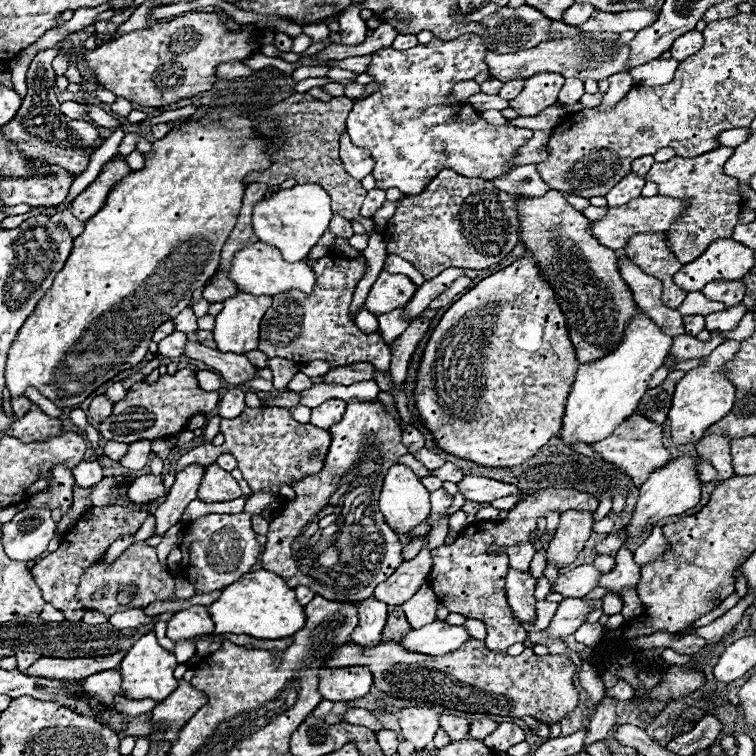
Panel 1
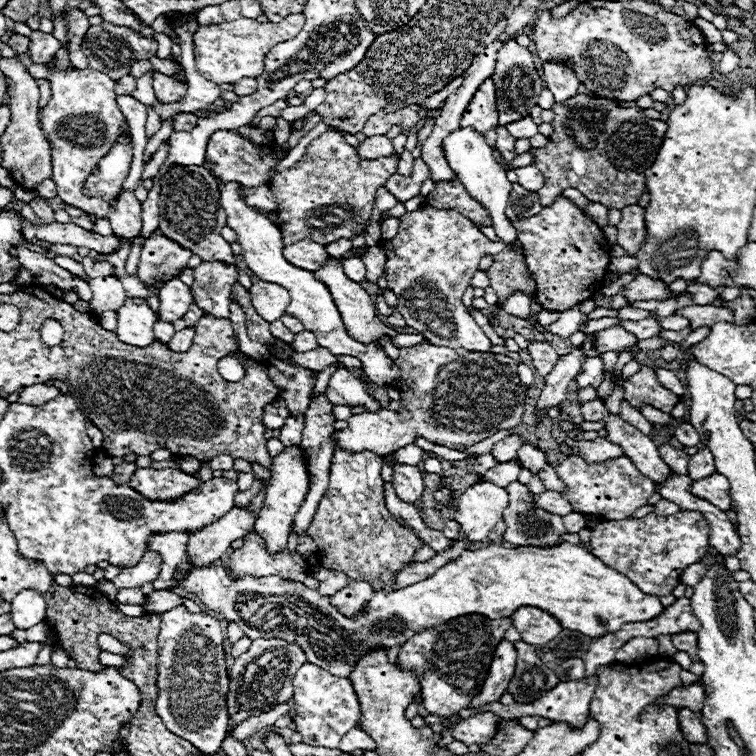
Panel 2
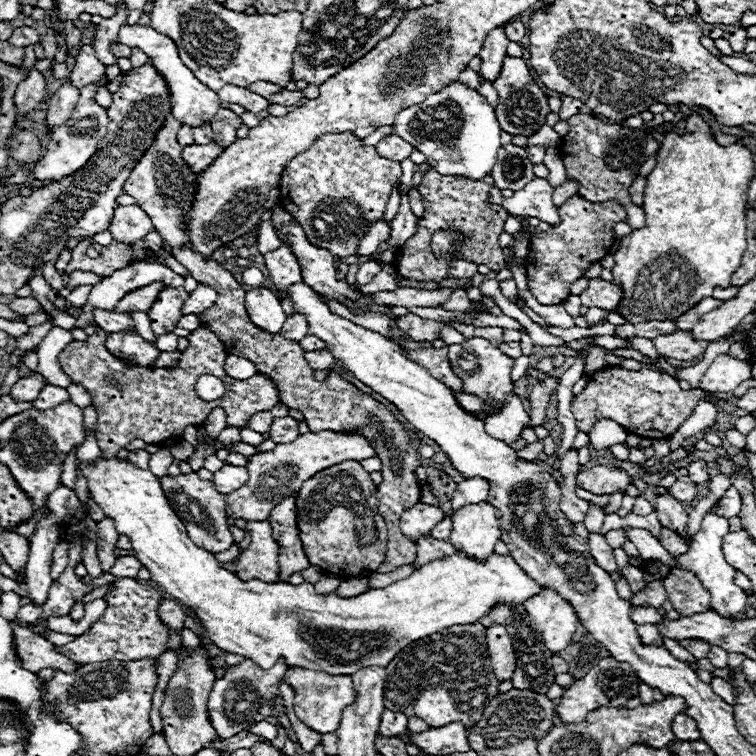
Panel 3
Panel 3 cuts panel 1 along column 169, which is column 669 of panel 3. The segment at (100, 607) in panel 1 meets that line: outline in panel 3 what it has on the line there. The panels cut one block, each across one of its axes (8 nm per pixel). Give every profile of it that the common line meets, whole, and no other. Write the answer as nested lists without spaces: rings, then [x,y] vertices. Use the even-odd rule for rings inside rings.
[[[674,566],[662,580],[662,586],[668,600],[674,604],[674,610],[678,610],[682,616],[694,616],[710,610],[710,594],[690,570]]]

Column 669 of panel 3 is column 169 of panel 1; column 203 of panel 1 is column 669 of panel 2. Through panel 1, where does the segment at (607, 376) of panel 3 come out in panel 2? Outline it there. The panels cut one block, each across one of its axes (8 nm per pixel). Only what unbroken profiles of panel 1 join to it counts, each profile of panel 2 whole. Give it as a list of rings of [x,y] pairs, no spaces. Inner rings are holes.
[[[642,366],[634,376],[626,378],[622,388],[624,388],[624,400],[636,410],[640,410],[644,404],[650,404],[660,412],[670,414],[674,406],[680,402],[680,396],[664,388],[658,382],[656,372],[648,366]]]

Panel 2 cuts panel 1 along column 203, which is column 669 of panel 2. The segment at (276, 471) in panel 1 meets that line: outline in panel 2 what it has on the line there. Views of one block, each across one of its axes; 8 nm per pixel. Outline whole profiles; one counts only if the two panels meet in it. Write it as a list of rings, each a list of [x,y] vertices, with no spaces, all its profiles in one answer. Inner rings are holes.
[[[670,444],[660,446],[658,452],[662,454],[662,460],[668,462],[668,466],[670,466],[676,474],[680,474],[680,476],[686,476],[686,474],[688,474],[688,458],[690,458],[690,456],[688,456],[686,452],[682,452],[682,450],[678,450],[678,448],[670,446]]]

